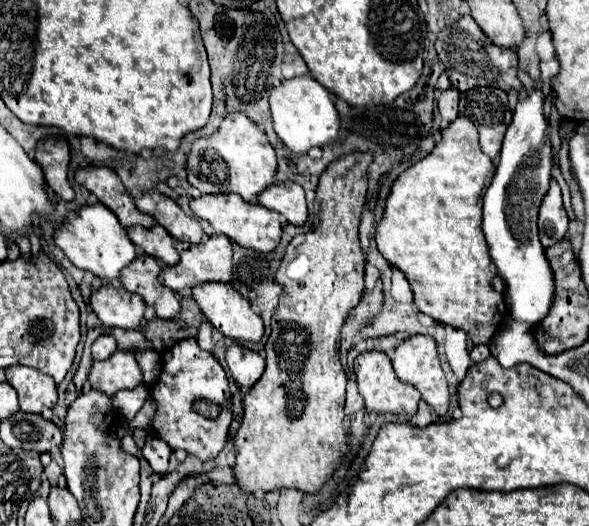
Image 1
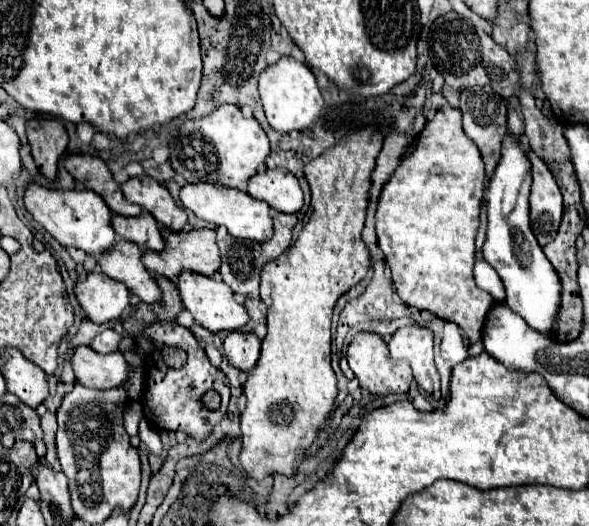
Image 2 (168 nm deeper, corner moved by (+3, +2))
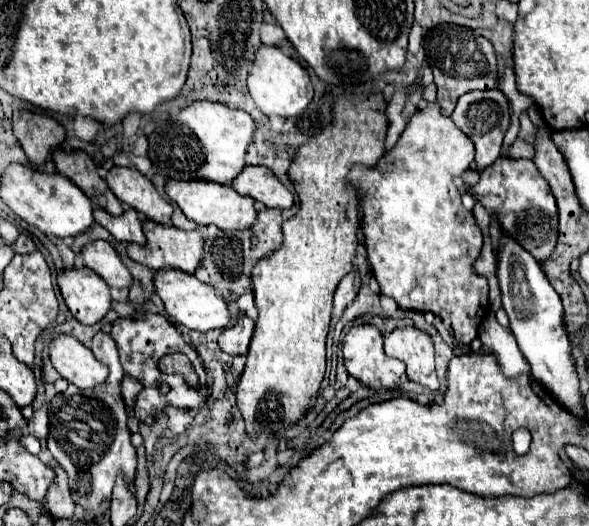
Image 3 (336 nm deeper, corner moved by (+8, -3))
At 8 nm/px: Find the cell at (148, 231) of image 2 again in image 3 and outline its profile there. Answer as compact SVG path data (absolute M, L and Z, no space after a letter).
M96 208L94 218L114 236L116 242L136 242L140 246L146 242L146 236L142 232L142 220L132 208L128 208L122 216L112 216L102 208Z

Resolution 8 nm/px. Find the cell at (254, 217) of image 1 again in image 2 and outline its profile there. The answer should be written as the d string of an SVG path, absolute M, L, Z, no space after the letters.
M197 183L197 185L183 185L179 191L181 203L191 209L197 217L213 223L213 225L225 225L233 237L241 239L253 239L253 241L267 241L273 235L273 219L271 209L265 201L253 199L251 195L239 191L221 187L215 183Z

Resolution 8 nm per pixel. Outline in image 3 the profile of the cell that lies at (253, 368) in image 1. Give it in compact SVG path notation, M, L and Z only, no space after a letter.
M240 314L238 324L232 328L226 328L220 338L218 338L218 346L222 352L230 354L230 356L246 356L248 354L248 346L254 334L254 322Z

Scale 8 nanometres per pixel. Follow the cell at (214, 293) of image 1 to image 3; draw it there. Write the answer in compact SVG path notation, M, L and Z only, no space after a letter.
M164 268L164 272L154 274L154 284L156 284L158 296L166 306L166 312L182 326L198 332L208 332L214 328L224 330L230 324L230 310L224 298L220 298L210 284L200 282L194 274L184 274L184 272Z

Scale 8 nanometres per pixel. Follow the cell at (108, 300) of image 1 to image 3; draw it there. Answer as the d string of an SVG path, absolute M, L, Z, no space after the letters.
M90 268L62 270L58 274L58 286L68 310L86 326L100 322L112 308L108 284L104 284Z

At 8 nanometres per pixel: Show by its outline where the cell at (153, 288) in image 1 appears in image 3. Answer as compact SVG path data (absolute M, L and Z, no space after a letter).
M92 242L82 250L84 264L94 270L112 288L132 288L132 274L122 264L116 248L110 242Z

